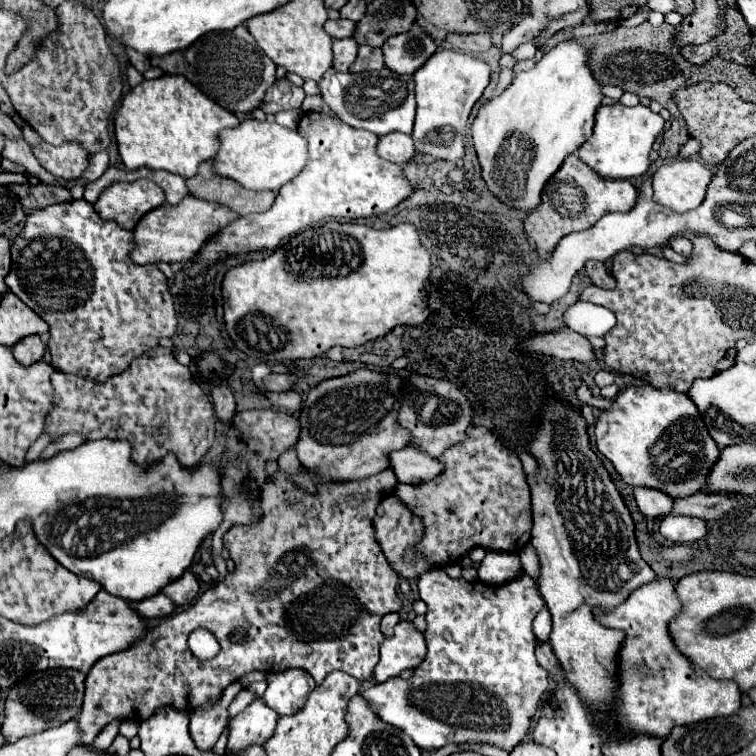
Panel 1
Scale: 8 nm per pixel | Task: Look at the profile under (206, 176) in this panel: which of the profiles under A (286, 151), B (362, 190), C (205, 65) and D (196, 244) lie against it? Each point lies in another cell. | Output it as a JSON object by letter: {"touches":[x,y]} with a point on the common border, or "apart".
{"A":{"touches":[238,182]},"B":{"touches":[261,211]},"C":"apart","D":{"touches":[216,203]}}

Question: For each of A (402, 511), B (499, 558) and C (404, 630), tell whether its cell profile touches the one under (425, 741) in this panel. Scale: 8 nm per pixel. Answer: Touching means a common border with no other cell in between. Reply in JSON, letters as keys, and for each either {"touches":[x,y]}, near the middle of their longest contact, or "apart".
{"A":{"touches":[424,572]},"B":{"touches":[501,583]},"C":{"touches":[426,650]}}

